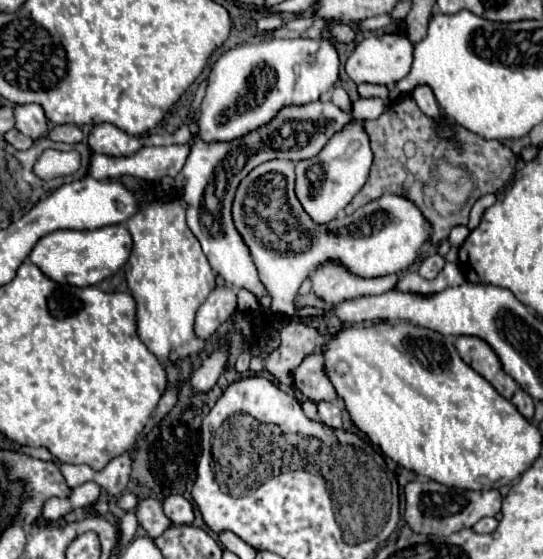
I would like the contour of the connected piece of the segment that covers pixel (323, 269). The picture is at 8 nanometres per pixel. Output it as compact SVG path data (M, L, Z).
M328 262L328 264L322 264L314 272L312 292L328 304L338 304L344 300L360 298L360 296L384 294L394 288L396 280L398 280L396 274L388 274L380 278L358 278L346 272L344 266L336 262Z

